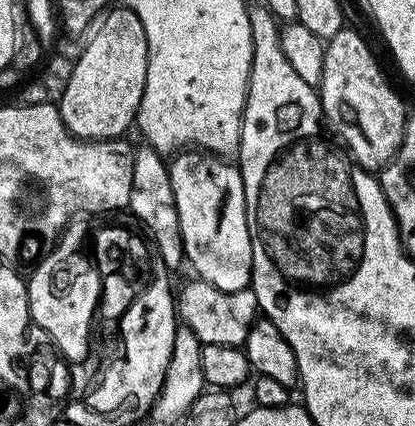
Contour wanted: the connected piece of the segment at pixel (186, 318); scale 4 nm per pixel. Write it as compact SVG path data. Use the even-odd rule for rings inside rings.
M193 277L190 283L179 287L175 302L180 322L189 327L191 333L195 333L201 344L214 343L241 347L259 315L257 298L252 289L220 291L218 287L200 277Z

